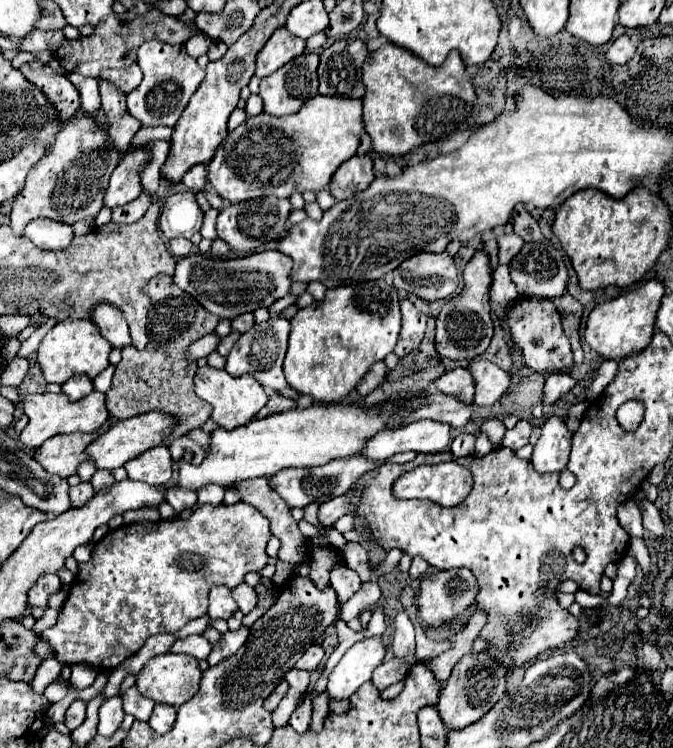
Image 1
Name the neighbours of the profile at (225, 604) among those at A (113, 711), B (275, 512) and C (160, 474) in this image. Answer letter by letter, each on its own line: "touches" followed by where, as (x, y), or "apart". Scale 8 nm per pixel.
A: apart
B: apart
C: apart

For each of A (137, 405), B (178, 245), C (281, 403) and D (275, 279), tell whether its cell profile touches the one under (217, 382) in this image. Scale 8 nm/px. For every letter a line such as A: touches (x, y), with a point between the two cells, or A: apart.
A: touches (199, 396)
B: apart
C: touches (262, 407)
D: apart

